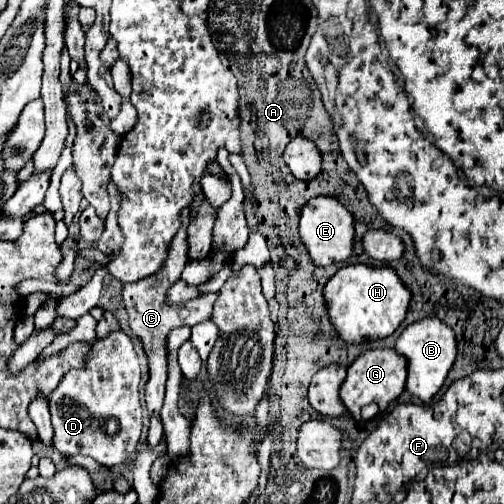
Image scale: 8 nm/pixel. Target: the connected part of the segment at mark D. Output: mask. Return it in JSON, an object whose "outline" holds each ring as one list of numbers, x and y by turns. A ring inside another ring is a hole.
{"outline":[[119,330,93,340,93,354,89,354,85,368,65,374,57,390,49,394,53,446,63,456,93,456,103,466,125,462,137,448,143,428,139,380,141,370,137,354,125,332]]}

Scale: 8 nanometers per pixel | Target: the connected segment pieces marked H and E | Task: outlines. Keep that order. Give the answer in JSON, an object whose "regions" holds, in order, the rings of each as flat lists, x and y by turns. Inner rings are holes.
{"regions":[[[365,264,343,266,333,278,329,278,323,292,329,320,335,326,337,334,347,344,373,342,393,334,397,326,403,322,411,300,411,292,403,286,395,270,389,266,381,268]],[[315,196,303,206,301,218,299,218,299,236,315,266,329,266,333,262,345,262,353,252,353,234,355,234,353,216,337,198]]]}

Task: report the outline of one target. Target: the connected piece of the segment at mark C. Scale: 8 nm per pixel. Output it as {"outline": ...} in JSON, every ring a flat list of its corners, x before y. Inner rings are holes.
{"outline":[[181,226,181,230,173,236,173,242,169,244,169,260,165,260,165,266,161,266,159,274,155,274,153,278,143,278,141,282,123,284,123,302,125,302,125,308,129,312,129,326,131,326,133,334,139,338,139,342,143,344,143,350,145,350,147,362,149,362,149,380,145,384,145,404,149,414,153,414,157,418,161,416,168,376,165,338,173,328,195,326,199,322,205,322,211,316,211,308,213,308,218,296,217,292,210,292,183,302,183,304,167,304,165,302,165,292,181,276,181,268,183,268,183,262,187,258,187,250,189,250,189,244,185,242,185,226]]}

